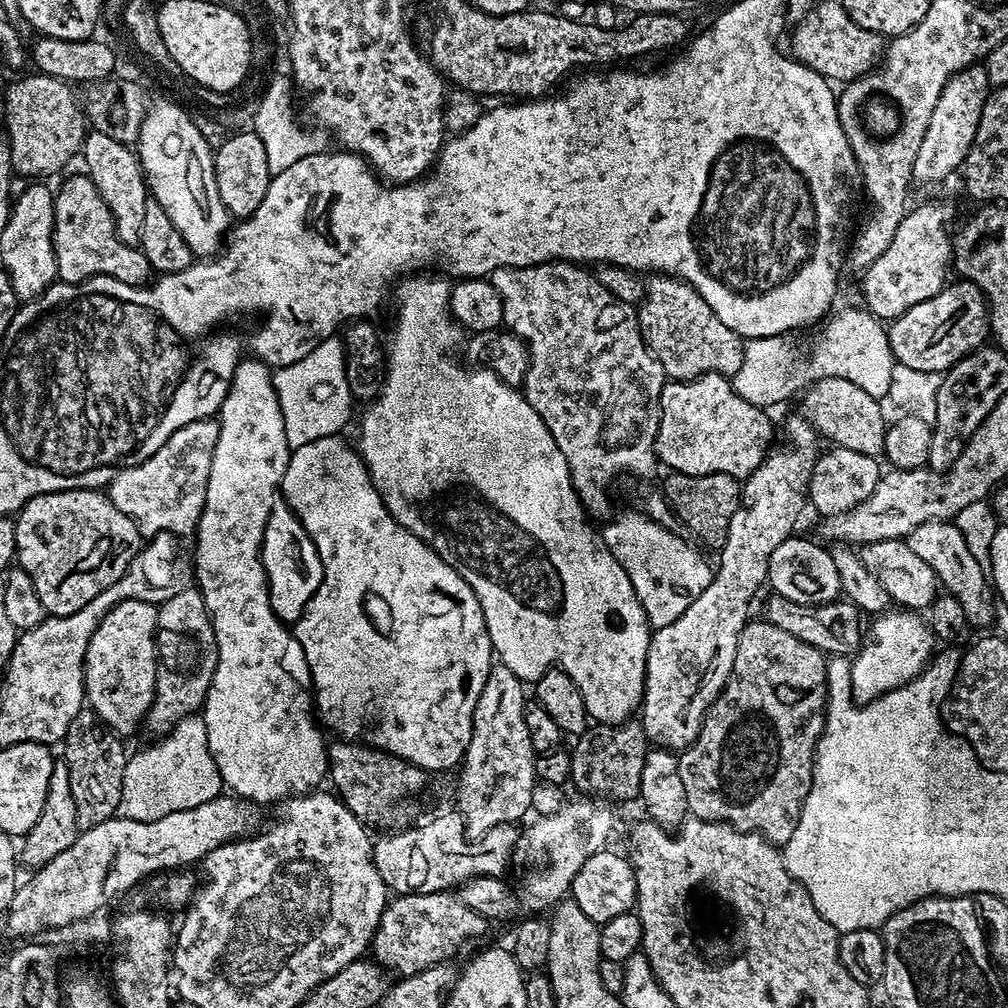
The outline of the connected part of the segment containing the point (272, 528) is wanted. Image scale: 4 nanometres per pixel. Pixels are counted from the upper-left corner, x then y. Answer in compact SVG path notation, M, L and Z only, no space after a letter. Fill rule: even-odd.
M278 494L270 504L270 515L263 532L263 546L260 559L267 576L270 608L275 616L287 624L294 624L308 605L310 598L317 592L324 577L321 556L312 540L308 539L301 520L294 515L292 508Z

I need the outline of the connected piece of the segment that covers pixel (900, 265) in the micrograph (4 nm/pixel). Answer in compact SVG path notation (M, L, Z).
M920 204L914 208L905 211L902 222L898 222L898 230L894 230L890 246L886 246L886 250L882 250L882 254L878 254L878 258L874 258L874 262L862 272L863 307L881 322L894 321L906 314L910 306L918 306L918 302L934 298L949 279L948 268L950 272L954 260L954 237L948 233L952 208L948 204Z

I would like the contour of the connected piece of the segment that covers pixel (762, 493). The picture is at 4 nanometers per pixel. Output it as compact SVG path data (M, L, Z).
M795 415L784 424L784 436L788 439L784 449L781 452L769 451L763 462L749 476L743 477L740 505L738 510L734 510L734 518L730 518L726 542L718 550L720 565L715 565L706 590L702 590L702 594L698 594L698 598L694 598L694 602L690 602L690 606L686 606L686 610L682 610L682 614L678 614L678 618L670 622L670 626L662 626L651 633L644 671L644 695L648 713L642 716L649 745L683 750L694 742L700 727L704 725L708 707L726 686L728 675L734 666L734 654L738 654L738 638L750 619L748 603L755 598L760 587L765 587L768 578L768 557L795 533L792 531L796 528L796 519L808 504L808 483L818 455L818 433L803 415Z

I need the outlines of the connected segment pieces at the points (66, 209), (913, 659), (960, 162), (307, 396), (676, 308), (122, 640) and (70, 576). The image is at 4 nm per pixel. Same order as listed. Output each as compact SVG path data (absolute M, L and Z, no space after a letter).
M87 174L70 177L55 198L52 241L56 275L63 283L81 284L91 276L109 276L118 282L143 285L144 279L153 275L146 254L118 238L114 218Z
M885 610L875 617L872 629L867 629L866 639L860 644L858 651L851 657L852 666L852 699L857 704L868 704L877 700L882 694L886 694L895 688L901 688L903 684L909 684L915 680L928 666L928 661L934 655L934 635L926 623L923 615L912 610Z
M982 66L963 68L948 79L934 105L934 114L930 114L930 126L926 126L922 146L918 146L918 158L914 158L912 179L917 185L936 184L946 179L955 168L956 171L963 169L974 134L978 134L978 118L982 118L982 106L986 106L989 91L988 75Z
M325 338L313 343L304 358L298 358L296 362L285 368L275 369L272 374L272 385L278 398L278 406L282 410L282 422L289 449L306 446L306 442L314 442L323 436L334 436L345 431L343 428L348 424L348 415L352 412L354 397L346 382L344 345L339 339Z
M656 274L647 281L646 291L642 303L638 308L640 317L640 333L644 335L644 342L648 345L656 360L662 362L662 370L668 380L692 380L696 376L705 376L708 372L716 372L719 376L733 377L742 366L745 341L718 314L698 290L694 290L689 284L678 276Z
M124 600L118 606L114 606L106 614L106 618L102 618L102 622L94 630L94 634L90 638L90 646L86 650L86 658L84 659L84 695L87 703L92 711L100 715L100 720L111 728L117 736L128 738L128 735L135 730L136 727L145 723L148 711L152 705L152 700L156 697L156 609L157 605L147 604L141 600Z
M75 488L61 492L47 492L30 498L20 511L15 513L16 522L16 560L19 567L30 574L38 602L42 602L45 613L50 616L69 616L90 598L102 594L106 586L112 586L126 574L126 566L140 551L141 534L132 519L118 506L114 506L103 491L95 488Z

